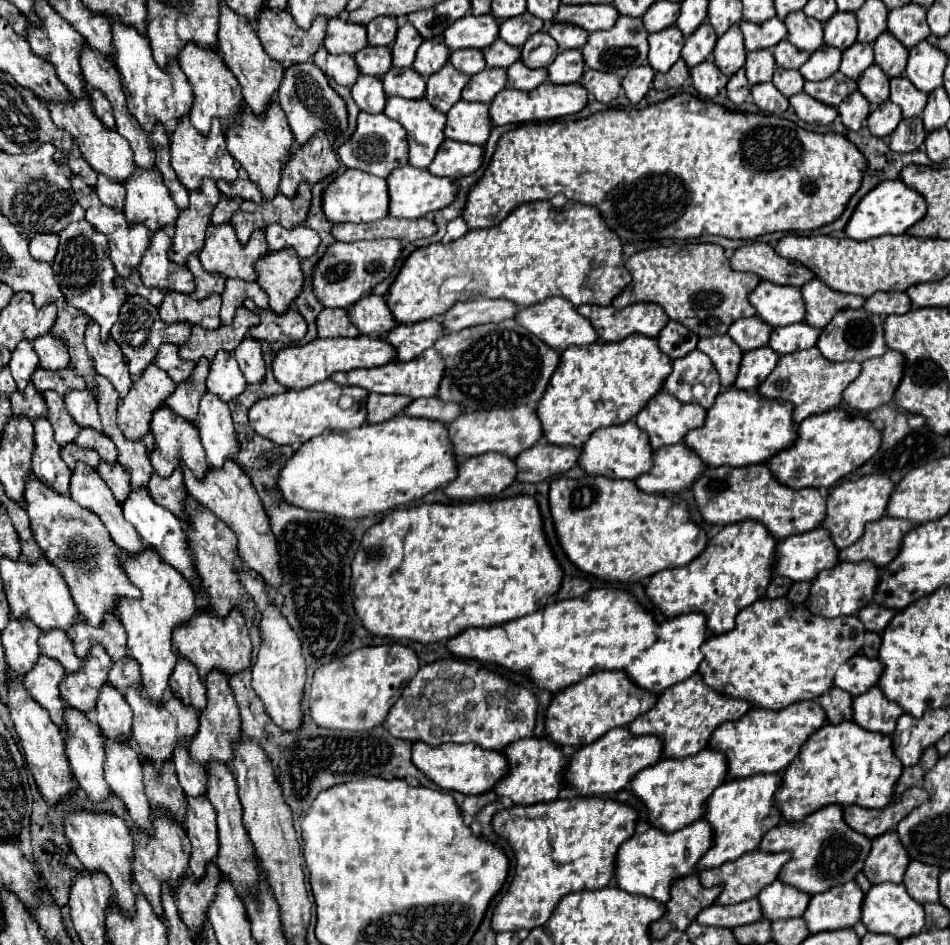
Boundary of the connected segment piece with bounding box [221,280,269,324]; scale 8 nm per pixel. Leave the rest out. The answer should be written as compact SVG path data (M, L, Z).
M227 280L225 292L223 292L223 306L221 306L221 322L231 324L235 318L237 308L243 306L243 300L251 298L257 308L265 310L269 308L269 298L265 290L261 290L255 282L243 282L243 280Z

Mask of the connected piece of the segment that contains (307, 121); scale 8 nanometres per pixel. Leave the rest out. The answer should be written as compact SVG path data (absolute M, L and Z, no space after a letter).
M301 64L301 66L291 66L285 70L285 78L281 82L281 88L277 92L277 102L287 114L291 132L295 136L295 142L299 146L307 144L315 132L327 132L331 138L339 136L341 132L347 130L347 106L345 100L329 86L327 76L313 64Z

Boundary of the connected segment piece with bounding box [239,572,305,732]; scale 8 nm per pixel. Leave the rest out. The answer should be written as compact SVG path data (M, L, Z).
M239 572L241 584L247 590L247 594L253 598L257 612L261 612L259 618L259 632L261 632L261 650L253 664L253 688L259 694L259 698L265 704L265 712L269 718L285 732L295 732L299 726L303 726L303 712L301 712L301 700L303 700L303 684L305 684L305 658L301 656L301 646L297 634L291 630L287 620L279 614L279 610L271 604L263 582L257 582L247 572Z

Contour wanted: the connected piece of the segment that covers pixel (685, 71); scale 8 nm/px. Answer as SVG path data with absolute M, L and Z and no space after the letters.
M677 60L669 72L665 74L655 74L655 80L653 80L653 86L657 90L667 90L667 88L679 88L689 76L689 68L683 60Z

